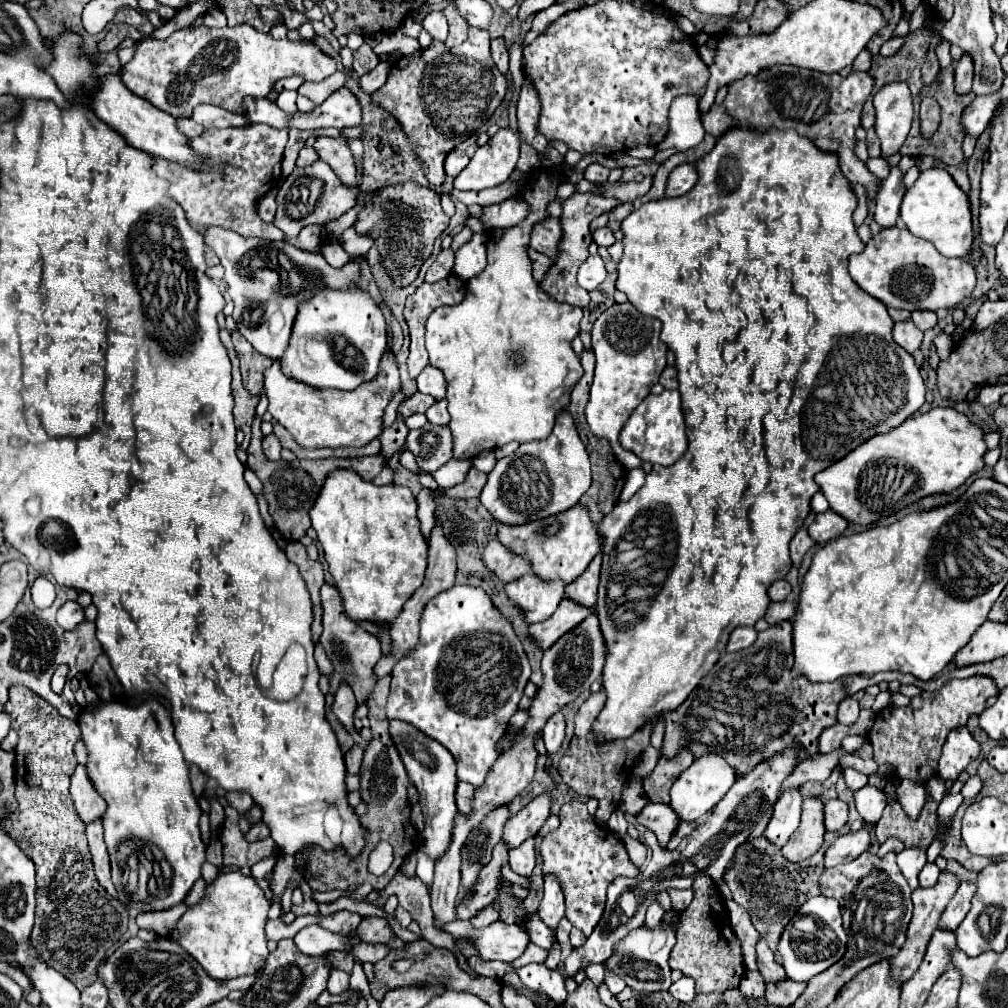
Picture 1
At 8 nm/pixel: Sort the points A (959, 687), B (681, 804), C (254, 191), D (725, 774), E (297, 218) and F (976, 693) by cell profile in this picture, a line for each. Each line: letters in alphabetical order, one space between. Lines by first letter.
A F
B D
C
E

